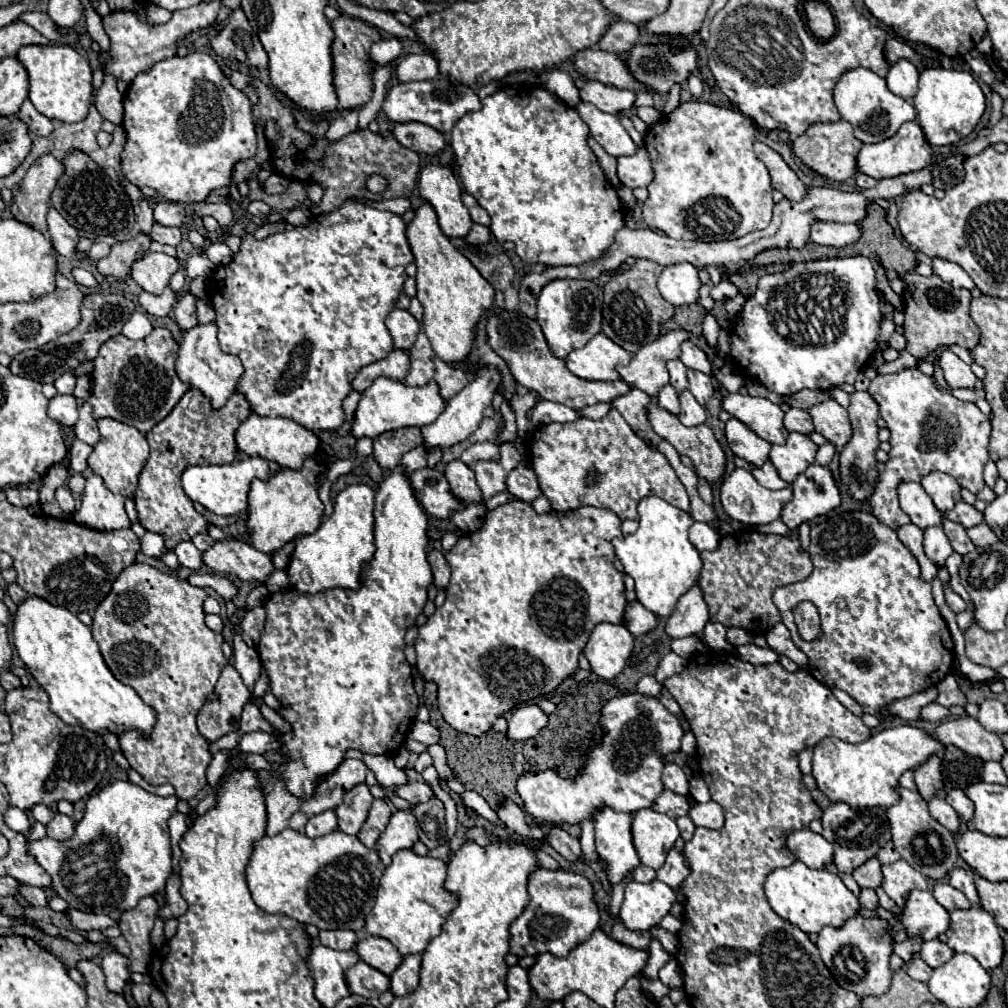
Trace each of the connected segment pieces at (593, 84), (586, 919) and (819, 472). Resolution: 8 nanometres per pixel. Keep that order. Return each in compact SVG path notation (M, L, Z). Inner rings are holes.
M586 81L586 85L580 89L580 99L596 105L600 111L606 113L622 113L634 107L636 93L620 91L598 81Z
M538 867L534 873L530 873L528 895L530 903L526 905L522 915L510 925L510 953L514 953L516 957L536 957L538 953L564 957L572 947L588 939L588 935L592 935L592 931L600 927L600 911L594 901L594 887L580 873L566 869L550 871Z
M818 463L810 465L804 473L792 483L792 501L784 505L780 519L790 527L798 529L804 521L810 521L818 515L826 515L842 503L840 489L828 467Z

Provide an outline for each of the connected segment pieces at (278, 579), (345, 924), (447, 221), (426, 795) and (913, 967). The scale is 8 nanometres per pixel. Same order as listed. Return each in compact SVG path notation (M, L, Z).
M274 571L268 579L266 579L266 589L270 591L270 593L276 593L276 591L282 591L282 589L286 589L288 587L288 575L284 573L284 571Z
M284 829L280 835L264 835L260 841L254 843L254 851L246 867L246 881L252 899L266 913L282 913L302 925L314 925L318 929L350 929L358 933L364 929L366 913L374 907L382 871L384 867L380 867L376 851L364 847L358 837L344 835L336 829L320 839L308 839L298 831Z
M428 165L420 173L420 195L428 201L436 215L440 229L450 239L464 239L472 227L468 209L462 205L462 189L448 167Z
M406 783L406 785L396 787L394 793L396 793L398 797L406 799L406 801L412 803L412 805L424 803L424 801L428 801L428 799L434 795L428 783Z
M918 953L912 955L912 961L906 963L906 973L916 979L916 981L922 981L926 983L930 977L932 977L932 969L922 961L922 957Z

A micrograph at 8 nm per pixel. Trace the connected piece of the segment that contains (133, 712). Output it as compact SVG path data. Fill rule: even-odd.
M28 595L22 603L18 603L12 635L20 659L38 685L48 693L50 709L64 723L80 725L96 733L120 733L132 727L142 733L152 731L156 721L154 709L144 705L132 687L114 679L100 655L90 627L86 627L68 609L54 607L42 597Z

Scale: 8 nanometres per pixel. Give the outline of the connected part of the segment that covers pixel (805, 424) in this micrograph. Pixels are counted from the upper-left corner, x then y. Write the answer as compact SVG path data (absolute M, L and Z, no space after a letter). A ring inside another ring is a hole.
M790 409L786 415L784 415L784 427L792 433L792 431L798 431L798 433L812 433L814 427L812 427L812 419L810 415L804 411L804 409Z

